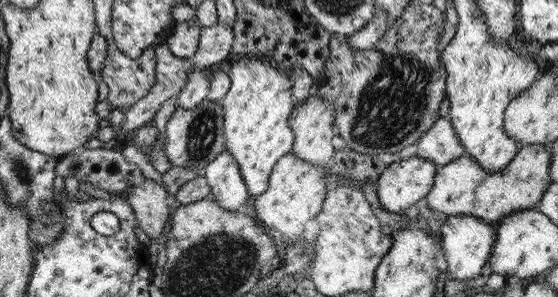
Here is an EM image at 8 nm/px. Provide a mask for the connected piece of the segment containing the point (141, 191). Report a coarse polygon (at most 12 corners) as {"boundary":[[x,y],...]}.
{"boundary":[[151,180],[129,190],[136,226],[161,239],[167,194]]}

